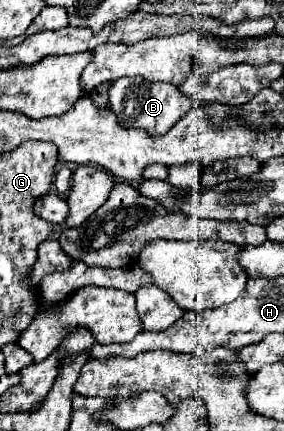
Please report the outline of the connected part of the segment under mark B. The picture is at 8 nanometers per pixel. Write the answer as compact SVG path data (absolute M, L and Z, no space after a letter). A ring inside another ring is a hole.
M122 77L122 79L112 81L108 95L110 95L110 105L112 105L110 109L114 111L122 127L146 129L150 137L166 135L176 125L176 121L192 107L192 99L180 93L178 87L170 83L150 83L142 77Z

